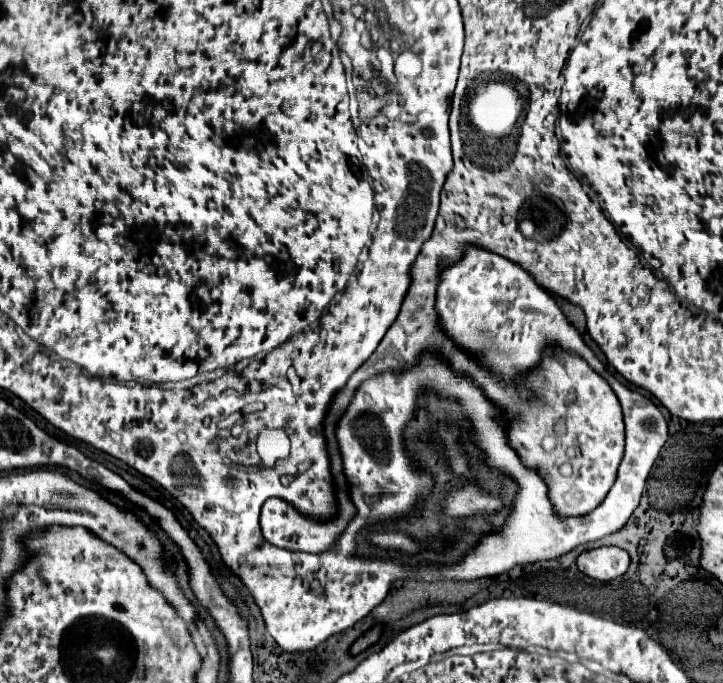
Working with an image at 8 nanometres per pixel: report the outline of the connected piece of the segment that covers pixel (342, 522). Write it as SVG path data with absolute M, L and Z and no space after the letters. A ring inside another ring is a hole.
M334 468L334 480L338 482L338 516L336 520L332 522L326 522L326 524L316 524L316 522L310 522L306 518L302 518L298 512L294 512L294 508L290 508L290 504L286 504L284 500L278 500L278 498L270 498L266 500L266 504L262 506L262 512L260 512L260 528L262 528L262 534L264 538L278 546L278 548L286 548L286 550L292 550L292 552L308 552L308 554L320 554L320 552L326 552L330 548L334 548L334 544L338 542L340 534L346 530L348 522L356 516L356 506L352 502L352 498L348 496L350 494L350 488L348 488L348 482L346 482L346 476L344 474L338 474L336 468Z

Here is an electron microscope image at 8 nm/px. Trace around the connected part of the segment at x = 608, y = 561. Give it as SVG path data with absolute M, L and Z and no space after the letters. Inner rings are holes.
M602 546L586 550L578 556L580 572L596 580L618 578L628 570L628 564L630 564L628 552L618 546Z

